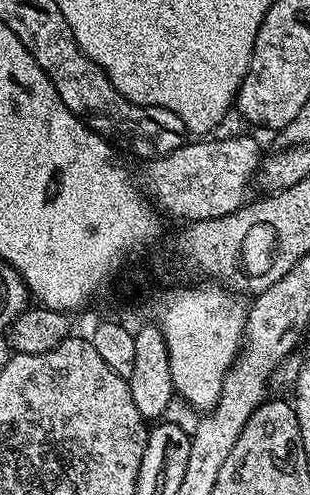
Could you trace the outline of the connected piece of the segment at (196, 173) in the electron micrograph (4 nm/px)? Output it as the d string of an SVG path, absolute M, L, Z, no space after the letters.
M251 136L211 139L215 138L192 139L177 150L142 165L142 191L160 213L168 217L176 216L179 222L208 220L233 214L248 203L247 191L253 188L253 181L259 171L261 147Z

